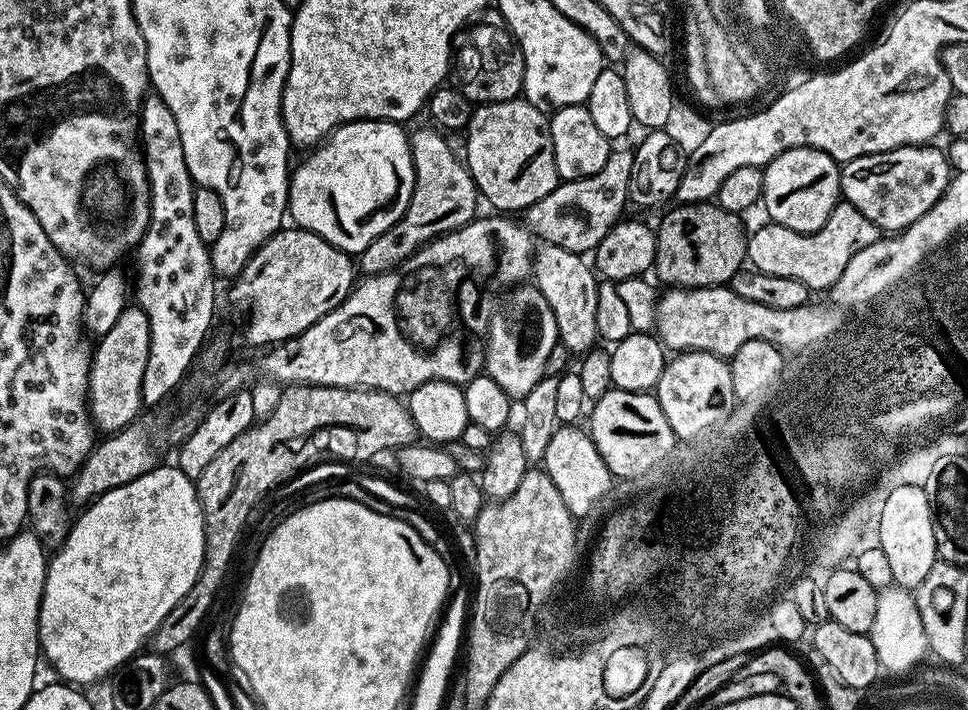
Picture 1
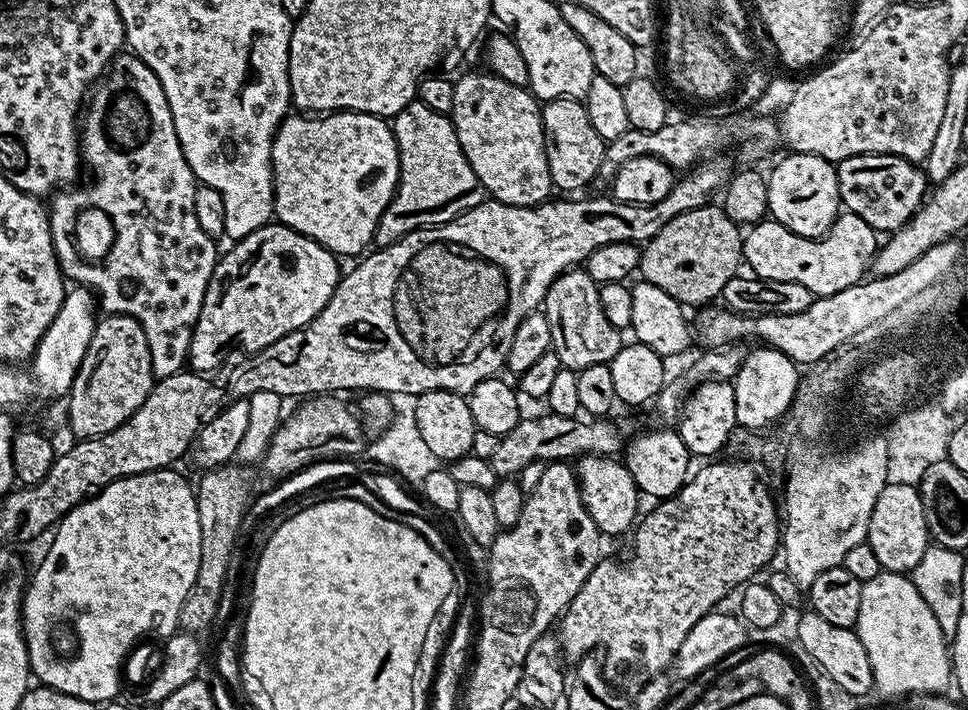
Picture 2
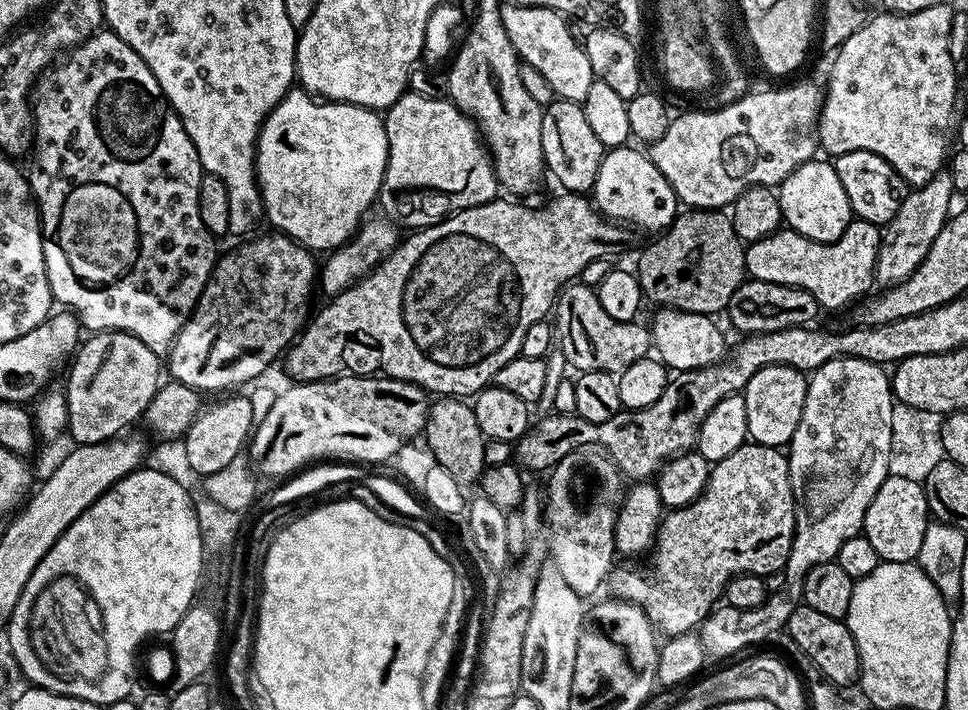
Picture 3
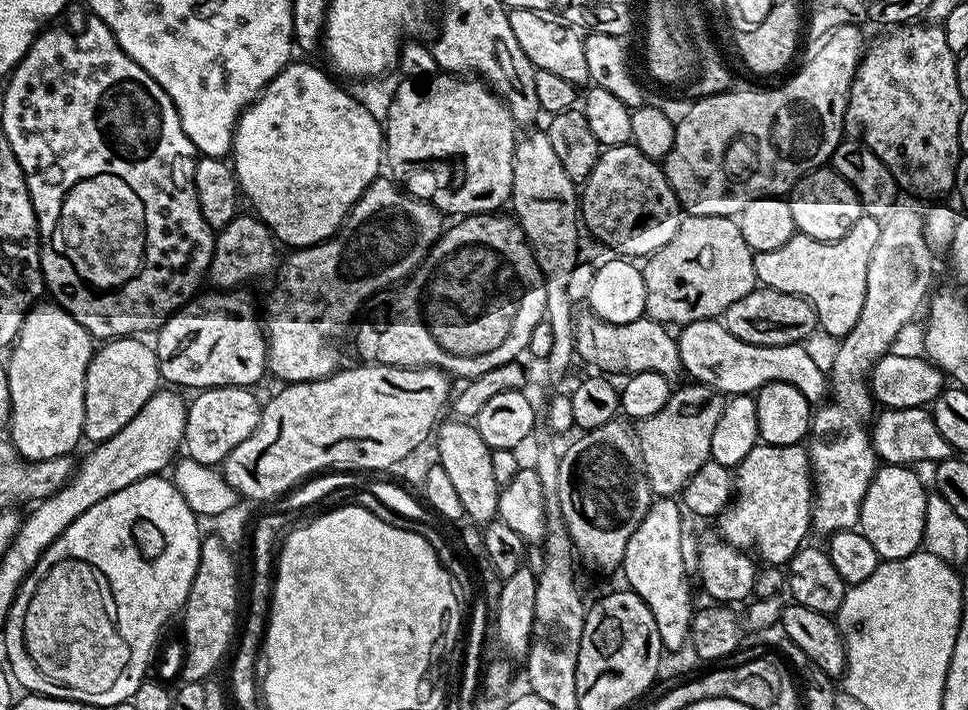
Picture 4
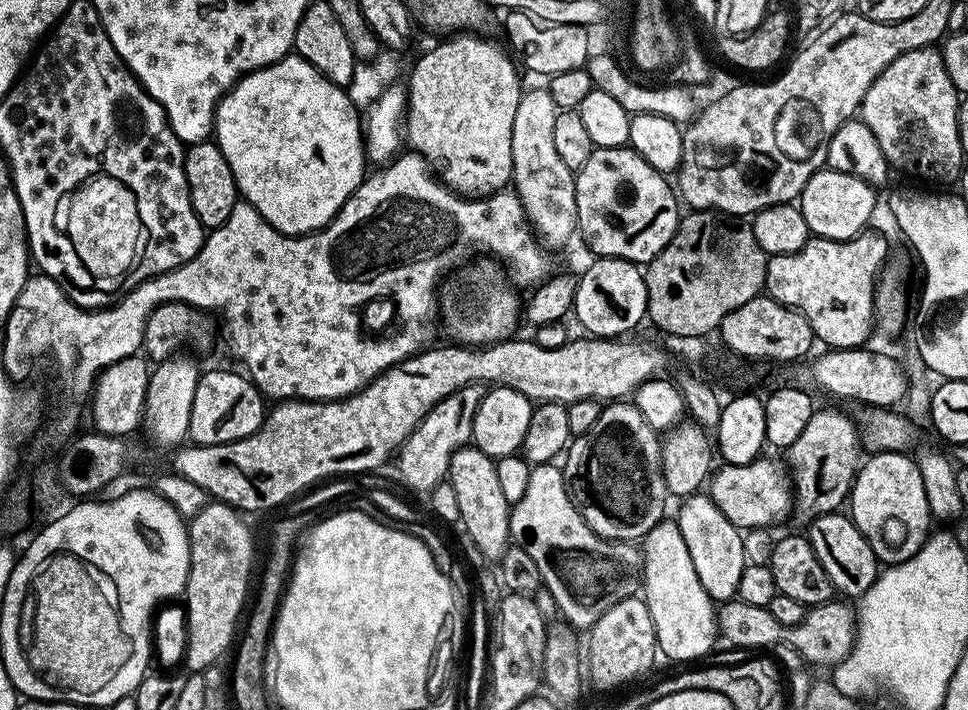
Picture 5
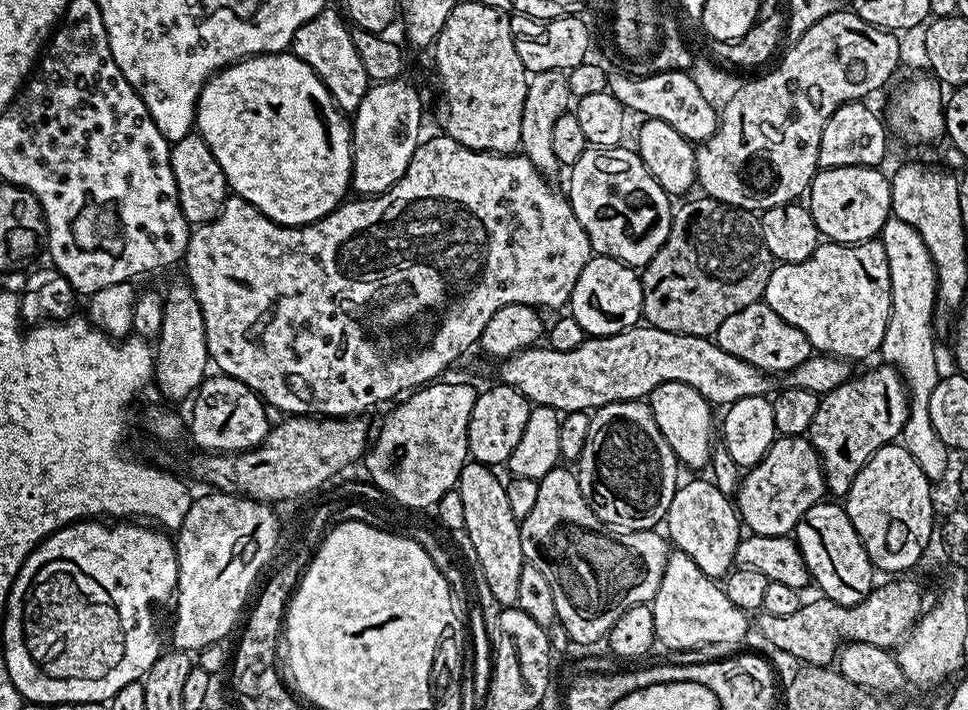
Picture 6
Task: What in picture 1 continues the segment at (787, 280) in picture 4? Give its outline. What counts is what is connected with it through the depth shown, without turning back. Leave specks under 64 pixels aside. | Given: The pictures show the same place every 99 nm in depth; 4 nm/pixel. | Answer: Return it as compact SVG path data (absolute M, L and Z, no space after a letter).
M837 202L830 218L826 218L817 232L801 234L781 224L764 222L756 233L748 236L746 260L755 271L778 274L782 278L798 278L798 282L802 282L810 290L829 290L842 277L850 258L881 236L881 229L870 222L870 218L862 214L862 210L847 202Z

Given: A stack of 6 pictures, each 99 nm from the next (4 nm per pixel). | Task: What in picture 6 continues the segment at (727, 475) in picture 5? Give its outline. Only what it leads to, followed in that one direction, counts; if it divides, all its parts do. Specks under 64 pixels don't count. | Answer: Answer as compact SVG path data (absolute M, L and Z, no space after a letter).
M777 435L776 441L770 450L754 467L743 473L740 487L734 495L736 511L742 521L743 527L753 536L787 536L795 533L796 524L810 510L810 506L821 503L826 496L826 481L824 471L820 465L820 455L816 453L815 446L807 435L782 436Z

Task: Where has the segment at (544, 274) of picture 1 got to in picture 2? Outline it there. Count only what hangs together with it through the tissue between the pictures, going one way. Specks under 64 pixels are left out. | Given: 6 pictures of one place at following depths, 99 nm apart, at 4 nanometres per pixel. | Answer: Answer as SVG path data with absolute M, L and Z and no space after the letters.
M568 269L557 276L547 290L542 311L550 323L551 349L558 354L561 367L577 372L586 366L608 364L623 348L623 333L606 321L600 287L590 278L587 269Z

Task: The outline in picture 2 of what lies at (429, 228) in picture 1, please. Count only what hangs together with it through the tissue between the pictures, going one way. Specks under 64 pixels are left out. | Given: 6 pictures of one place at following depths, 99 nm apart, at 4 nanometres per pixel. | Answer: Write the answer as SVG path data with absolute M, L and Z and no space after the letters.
M413 102L394 117L390 127L400 155L400 181L396 195L386 206L376 227L376 248L398 242L407 232L450 222L486 199L478 174L470 170L470 162L466 162L466 154L462 154L456 128L445 113Z

